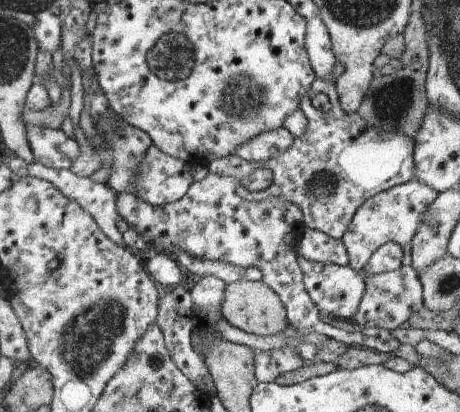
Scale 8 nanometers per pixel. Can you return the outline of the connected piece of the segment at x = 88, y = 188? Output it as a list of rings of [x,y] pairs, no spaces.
[[[27,163],[26,164],[26,176],[33,176],[38,179],[43,179],[50,181],[58,189],[64,192],[66,197],[73,198],[78,201],[80,205],[84,208],[86,213],[90,213],[92,217],[98,222],[98,225],[101,226],[102,231],[110,238],[114,243],[118,243],[122,247],[129,248],[124,241],[123,233],[118,231],[118,221],[119,211],[117,208],[117,193],[107,184],[96,183],[94,179],[90,177],[82,177],[82,175],[76,175],[69,170],[59,170],[53,167],[46,167],[43,163]]]

